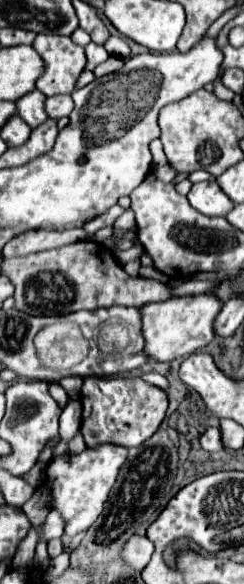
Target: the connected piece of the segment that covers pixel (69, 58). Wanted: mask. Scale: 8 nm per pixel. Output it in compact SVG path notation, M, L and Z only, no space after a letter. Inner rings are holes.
M40 33L34 41L34 49L46 63L44 75L36 81L36 89L46 97L72 93L74 83L86 65L84 47L76 45L70 37L64 35Z

